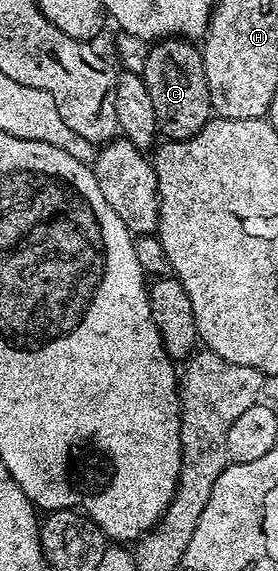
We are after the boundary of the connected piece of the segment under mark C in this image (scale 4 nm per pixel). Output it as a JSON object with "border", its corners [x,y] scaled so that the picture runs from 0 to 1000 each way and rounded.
{"border":[[[647,65],[554,74],[536,86],[514,137],[558,189],[565,228],[597,245],[701,240],[770,207],[759,163],[745,156],[745,128],[705,74]]]}

